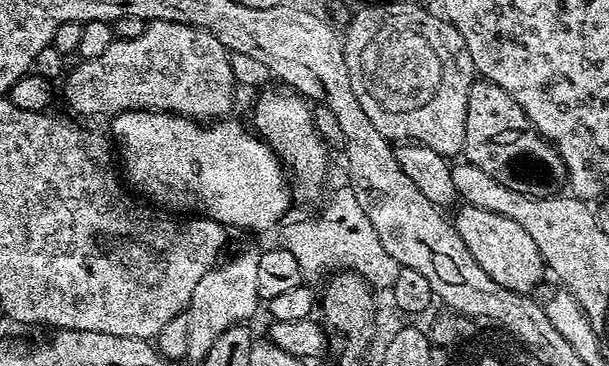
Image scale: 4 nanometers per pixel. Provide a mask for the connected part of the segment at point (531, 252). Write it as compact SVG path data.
M467 204L461 208L457 211L456 218L454 218L457 233L461 236L467 251L484 275L488 276L500 289L519 294L531 294L533 292L532 288L539 283L540 276L545 276L546 273L544 260L540 257L538 247L534 247L534 239L530 239L528 232L511 215L505 215L503 212L494 214L492 211L480 210L476 206Z

